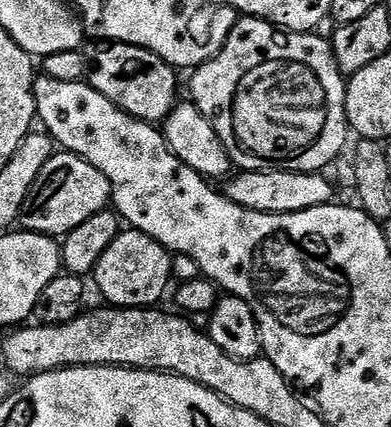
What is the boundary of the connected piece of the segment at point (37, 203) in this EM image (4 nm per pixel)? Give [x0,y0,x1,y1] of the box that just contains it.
[17,150,111,237]

